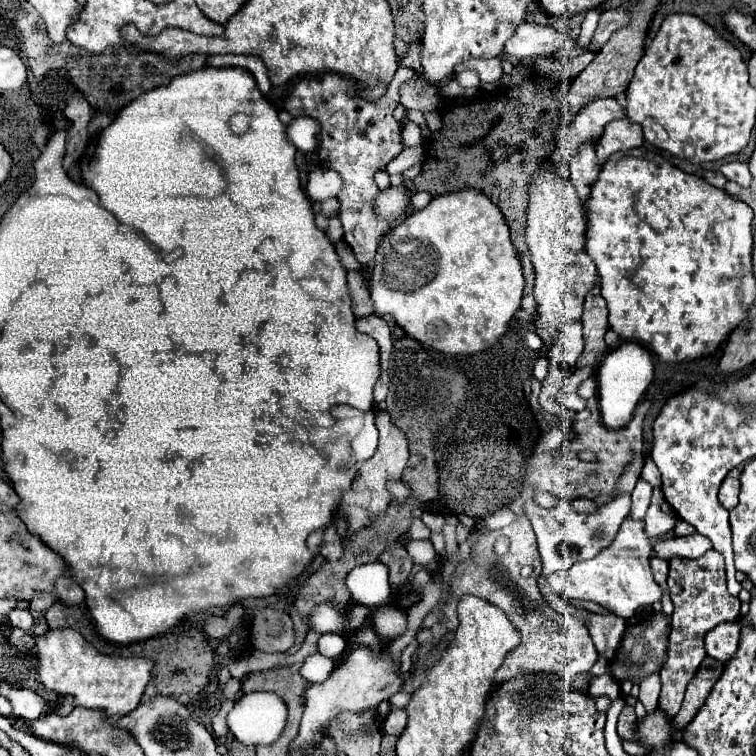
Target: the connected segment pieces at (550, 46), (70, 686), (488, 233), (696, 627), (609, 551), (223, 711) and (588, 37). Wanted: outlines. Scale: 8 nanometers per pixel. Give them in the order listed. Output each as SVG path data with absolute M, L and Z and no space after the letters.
M524 21L518 25L518 31L506 41L504 53L516 59L550 55L562 45L562 41L564 41L564 35L558 33L556 29Z
M72 627L48 631L42 637L36 637L38 653L38 677L44 687L56 691L58 695L72 695L74 705L104 709L108 717L126 715L138 707L146 685L152 679L154 661L146 657L114 657L96 651L80 631Z
M464 189L434 197L424 209L410 213L404 223L382 237L370 281L376 315L392 315L408 337L450 355L472 355L492 347L520 309L524 291L522 265L510 241L500 209L482 193Z
M710 549L706 555L698 559L670 559L670 575L668 575L668 591L674 603L672 613L672 631L668 639L668 659L660 669L662 679L662 693L660 693L660 707L674 717L682 705L686 685L690 677L696 673L698 665L706 657L704 649L704 635L710 631L718 621L734 621L740 613L740 599L732 597L726 591L726 573L722 555Z
M628 515L606 549L588 561L574 563L570 569L550 575L548 585L556 595L564 595L566 599L594 601L602 607L608 607L618 617L628 619L638 609L644 609L662 597L662 589L656 585L650 571L650 557L650 535L646 533L644 519L634 519Z
M224 699L224 701L222 701L222 705L220 705L220 709L218 709L218 713L216 713L216 715L214 715L214 719L212 719L212 729L214 729L214 733L216 733L220 739L228 737L226 715L228 715L228 711L230 711L232 707L234 707L234 701Z
M594 7L594 9L586 11L584 23L582 23L582 31L580 31L580 37L578 37L578 45L580 45L580 47L582 47L582 45L590 45L598 21L600 21L600 7Z

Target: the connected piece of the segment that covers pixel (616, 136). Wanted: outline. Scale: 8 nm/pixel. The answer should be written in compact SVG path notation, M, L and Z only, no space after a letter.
M620 117L620 119L610 121L604 127L604 133L596 145L596 153L602 163L602 161L606 161L606 157L610 153L628 151L628 149L640 147L642 143L644 143L642 127L638 123L632 123L628 117Z

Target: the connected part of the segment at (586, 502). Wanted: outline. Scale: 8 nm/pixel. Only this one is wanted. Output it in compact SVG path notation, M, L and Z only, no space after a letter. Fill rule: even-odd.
M578 495L578 497L572 501L572 507L574 507L576 511L580 511L580 513L596 513L596 511L600 509L600 505L598 505L596 501L592 501L592 499L584 497L584 495Z

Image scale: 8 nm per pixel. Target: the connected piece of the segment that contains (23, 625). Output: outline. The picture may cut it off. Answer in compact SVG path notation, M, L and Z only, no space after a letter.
M12 609L10 615L8 615L8 621L14 625L14 627L20 627L20 629L32 629L34 625L34 617L30 615L28 609Z

